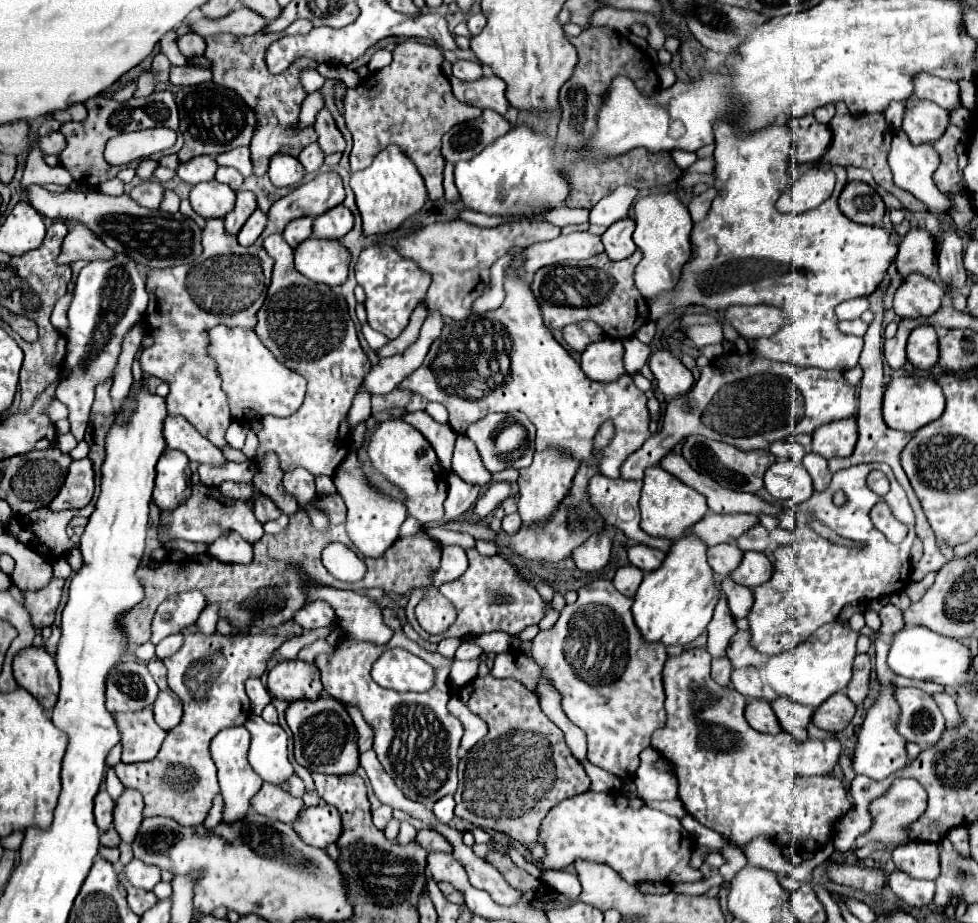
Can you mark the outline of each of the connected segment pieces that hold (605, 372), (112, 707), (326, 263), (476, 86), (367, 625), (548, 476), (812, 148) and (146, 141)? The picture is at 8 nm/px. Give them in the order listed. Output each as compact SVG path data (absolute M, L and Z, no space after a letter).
M611 338L593 342L581 354L581 370L597 382L613 382L625 374L623 344Z
M127 660L127 662L121 662L113 672L111 676L107 678L107 710L111 714L117 714L117 712L139 712L143 708L151 708L155 698L159 694L159 688L155 684L155 680L151 678L149 670L145 664L137 664L137 660Z
M307 238L295 248L295 268L313 282L339 286L347 280L351 254L341 242Z
M451 76L449 82L453 86L453 94L465 104L477 106L481 110L491 108L499 114L505 114L509 110L509 102L505 98L505 82L499 76L483 76L475 82L461 82Z
M319 586L317 590L309 590L309 600L329 602L339 618L339 626L343 628L343 632L357 640L387 644L391 638L391 630L381 620L379 604L369 596Z
M545 450L537 452L533 458L533 464L529 468L519 470L519 516L523 520L523 526L537 526L543 522L549 522L553 518L553 512L559 508L563 498L569 494L571 482L577 474L577 462L569 456L559 454L557 450Z
M805 114L803 118L791 118L789 126L793 130L793 158L797 162L809 164L813 160L819 160L831 144L831 128L817 122L813 114Z
M151 128L111 138L105 148L105 160L111 166L125 166L133 160L149 158L157 152L169 150L175 144L175 132L169 128Z

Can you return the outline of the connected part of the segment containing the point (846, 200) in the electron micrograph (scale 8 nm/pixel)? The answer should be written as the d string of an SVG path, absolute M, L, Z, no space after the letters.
M847 182L839 196L839 210L859 224L879 224L885 216L881 196L865 182Z

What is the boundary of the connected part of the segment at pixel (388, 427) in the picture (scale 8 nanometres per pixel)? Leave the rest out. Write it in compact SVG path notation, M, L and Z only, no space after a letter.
M385 420L381 422L367 446L373 468L383 476L385 482L393 484L403 496L407 514L419 520L421 526L429 522L443 522L443 502L447 498L447 474L441 468L435 450L425 440L425 436L415 430L405 420Z

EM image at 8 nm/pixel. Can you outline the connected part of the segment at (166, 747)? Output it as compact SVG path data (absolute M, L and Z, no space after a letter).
M193 624L183 630L183 638L183 646L163 662L167 666L169 688L181 698L183 720L189 722L181 722L167 732L167 738L155 760L137 764L119 762L115 772L125 788L135 788L143 794L145 816L169 816L183 826L197 826L207 818L211 802L219 794L217 770L209 754L211 738L225 726L241 726L247 720L251 706L243 688L245 680L263 676L273 650L295 636L271 632L237 632L225 636L219 632L199 634Z

